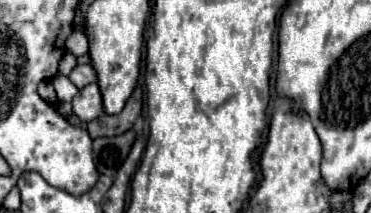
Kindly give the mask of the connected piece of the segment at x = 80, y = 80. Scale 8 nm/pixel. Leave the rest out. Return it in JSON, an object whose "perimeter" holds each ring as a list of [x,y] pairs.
{"perimeter":[[[78,64],[72,72],[70,72],[70,82],[82,90],[86,84],[92,84],[92,82],[98,82],[98,72],[94,72],[94,66],[92,64]]]}

